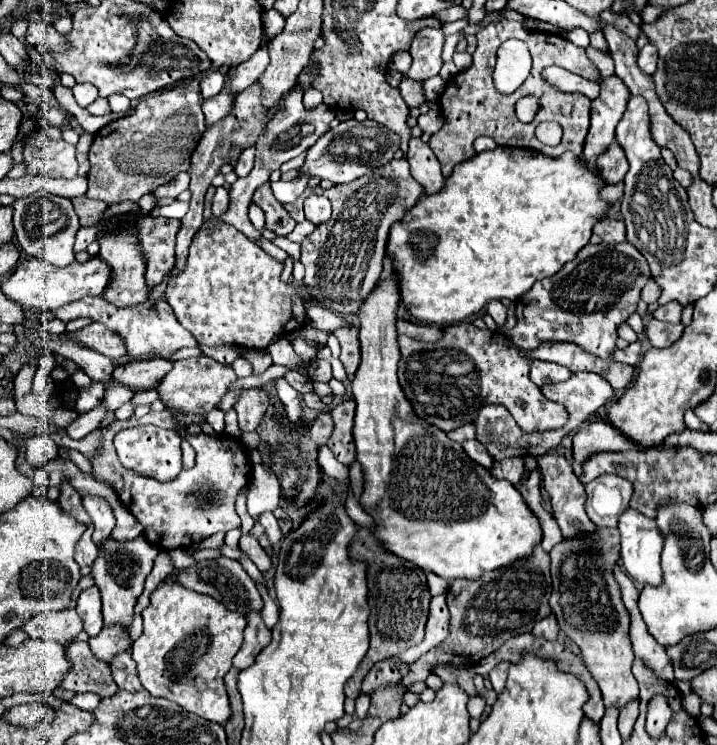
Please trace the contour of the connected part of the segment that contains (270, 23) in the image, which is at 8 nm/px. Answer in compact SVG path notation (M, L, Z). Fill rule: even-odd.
M271 8L271 10L263 12L263 28L265 28L265 38L263 40L275 38L283 30L283 26L285 26L285 18L277 10Z

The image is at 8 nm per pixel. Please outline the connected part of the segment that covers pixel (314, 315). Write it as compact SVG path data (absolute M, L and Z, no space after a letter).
M307 306L307 326L323 332L333 332L337 328L353 328L349 320L323 306Z

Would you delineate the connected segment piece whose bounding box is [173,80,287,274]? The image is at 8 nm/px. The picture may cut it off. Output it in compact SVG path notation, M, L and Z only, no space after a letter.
M257 80L253 86L249 86L249 90L243 90L235 98L235 110L233 110L233 114L229 118L225 118L223 122L219 122L215 126L207 126L205 134L201 136L201 140L199 140L199 144L197 144L193 156L191 156L191 168L189 168L191 188L189 190L191 190L193 196L189 200L189 212L181 220L181 232L177 234L177 246L175 246L177 262L175 262L173 274L179 272L179 270L183 270L189 242L191 242L193 234L199 230L199 226L203 224L203 198L207 194L207 188L211 186L211 180L215 178L215 174L219 174L219 168L229 162L229 150L231 148L237 148L237 146L241 146L243 150L245 148L251 148L253 142L257 142L257 138L261 136L261 130L265 130L265 126L273 120L273 116L277 114L277 110L281 110L281 104L285 104L285 96L287 94L283 94L273 108L261 106L261 84Z

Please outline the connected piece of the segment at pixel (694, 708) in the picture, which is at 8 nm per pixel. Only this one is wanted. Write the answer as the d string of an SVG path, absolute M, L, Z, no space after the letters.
M689 694L683 698L683 710L693 716L693 718L699 718L701 716L701 698L697 698L697 694Z

